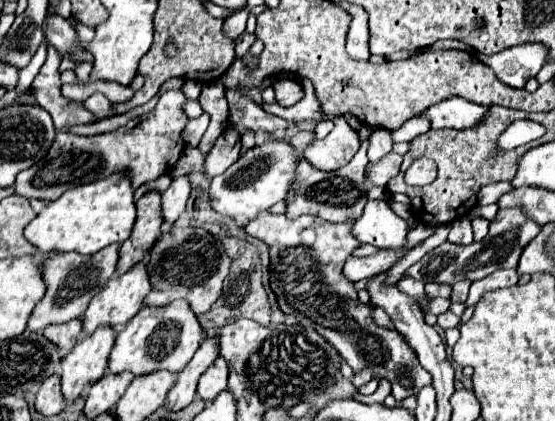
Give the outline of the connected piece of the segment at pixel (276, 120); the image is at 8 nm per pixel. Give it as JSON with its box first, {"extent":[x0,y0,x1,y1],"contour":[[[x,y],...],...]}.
{"extent":[225,88,289,136],"contour":[[[229,88],[225,96],[229,102],[229,124],[235,132],[239,132],[239,136],[243,136],[245,130],[265,132],[267,136],[275,136],[275,132],[285,132],[289,128],[287,120],[263,112],[261,106],[255,104],[239,88]]]}

